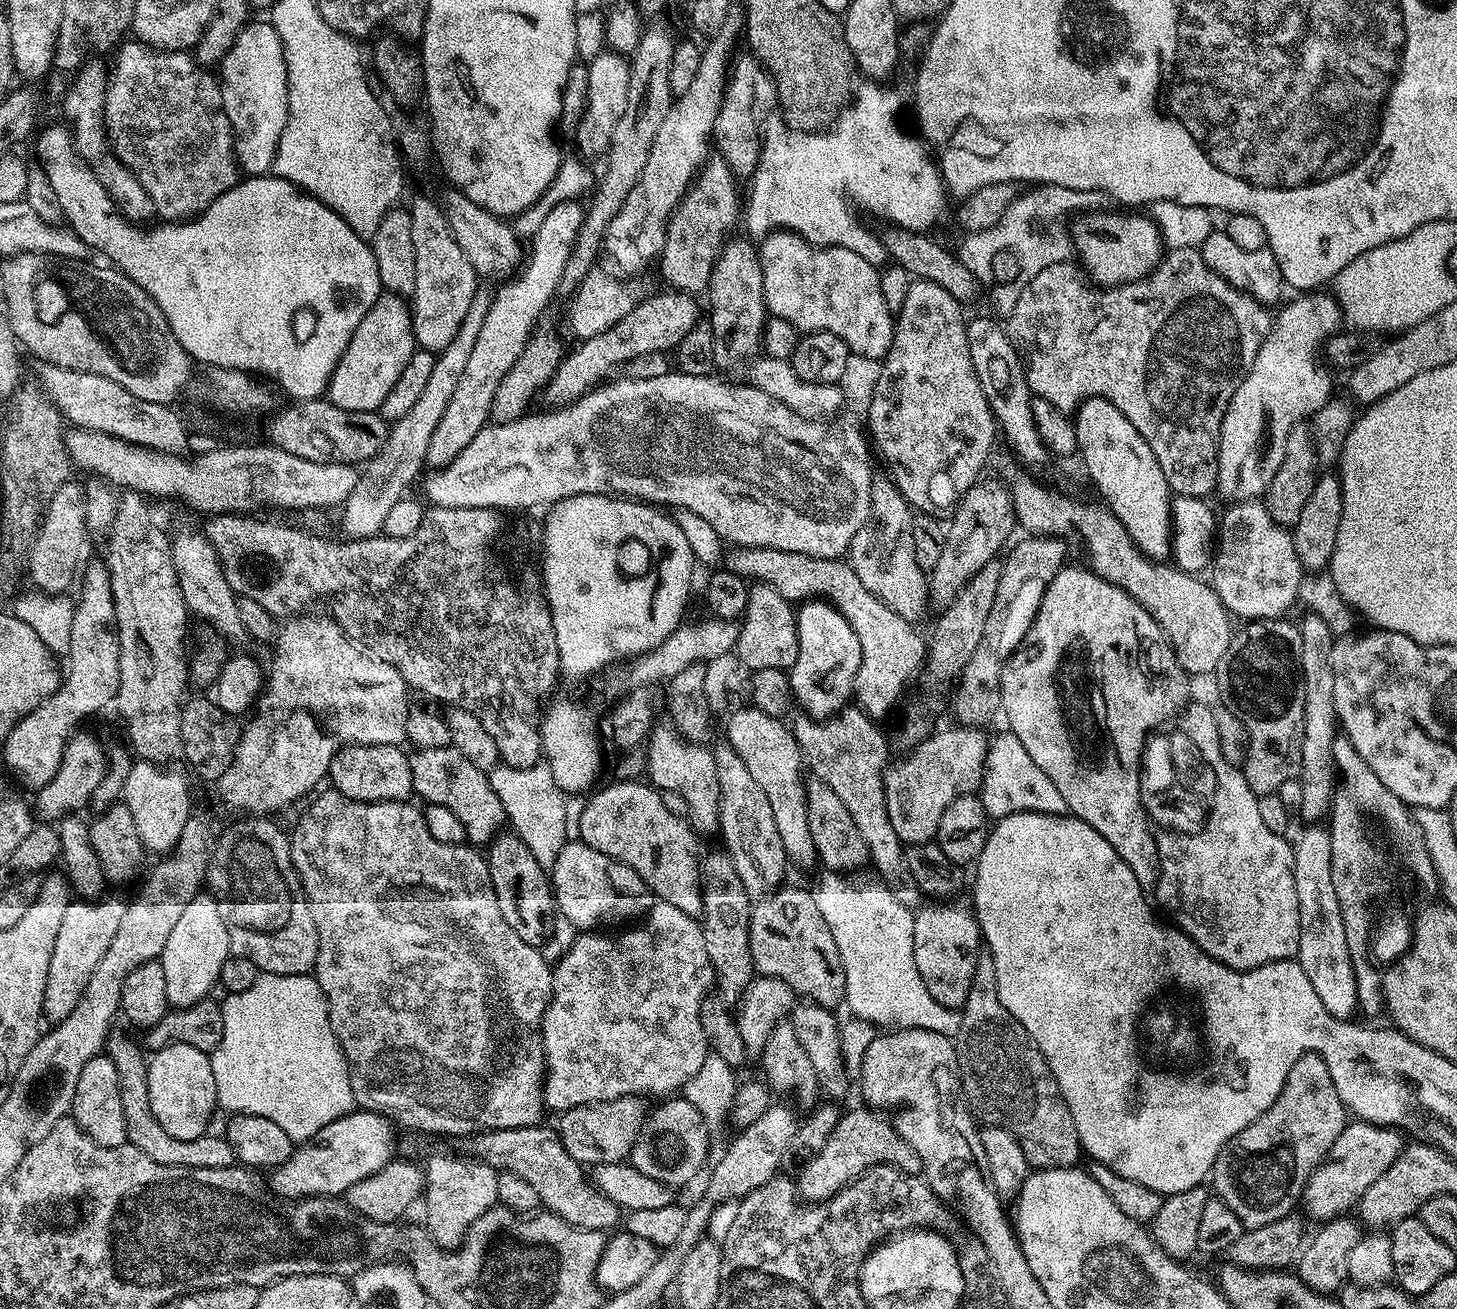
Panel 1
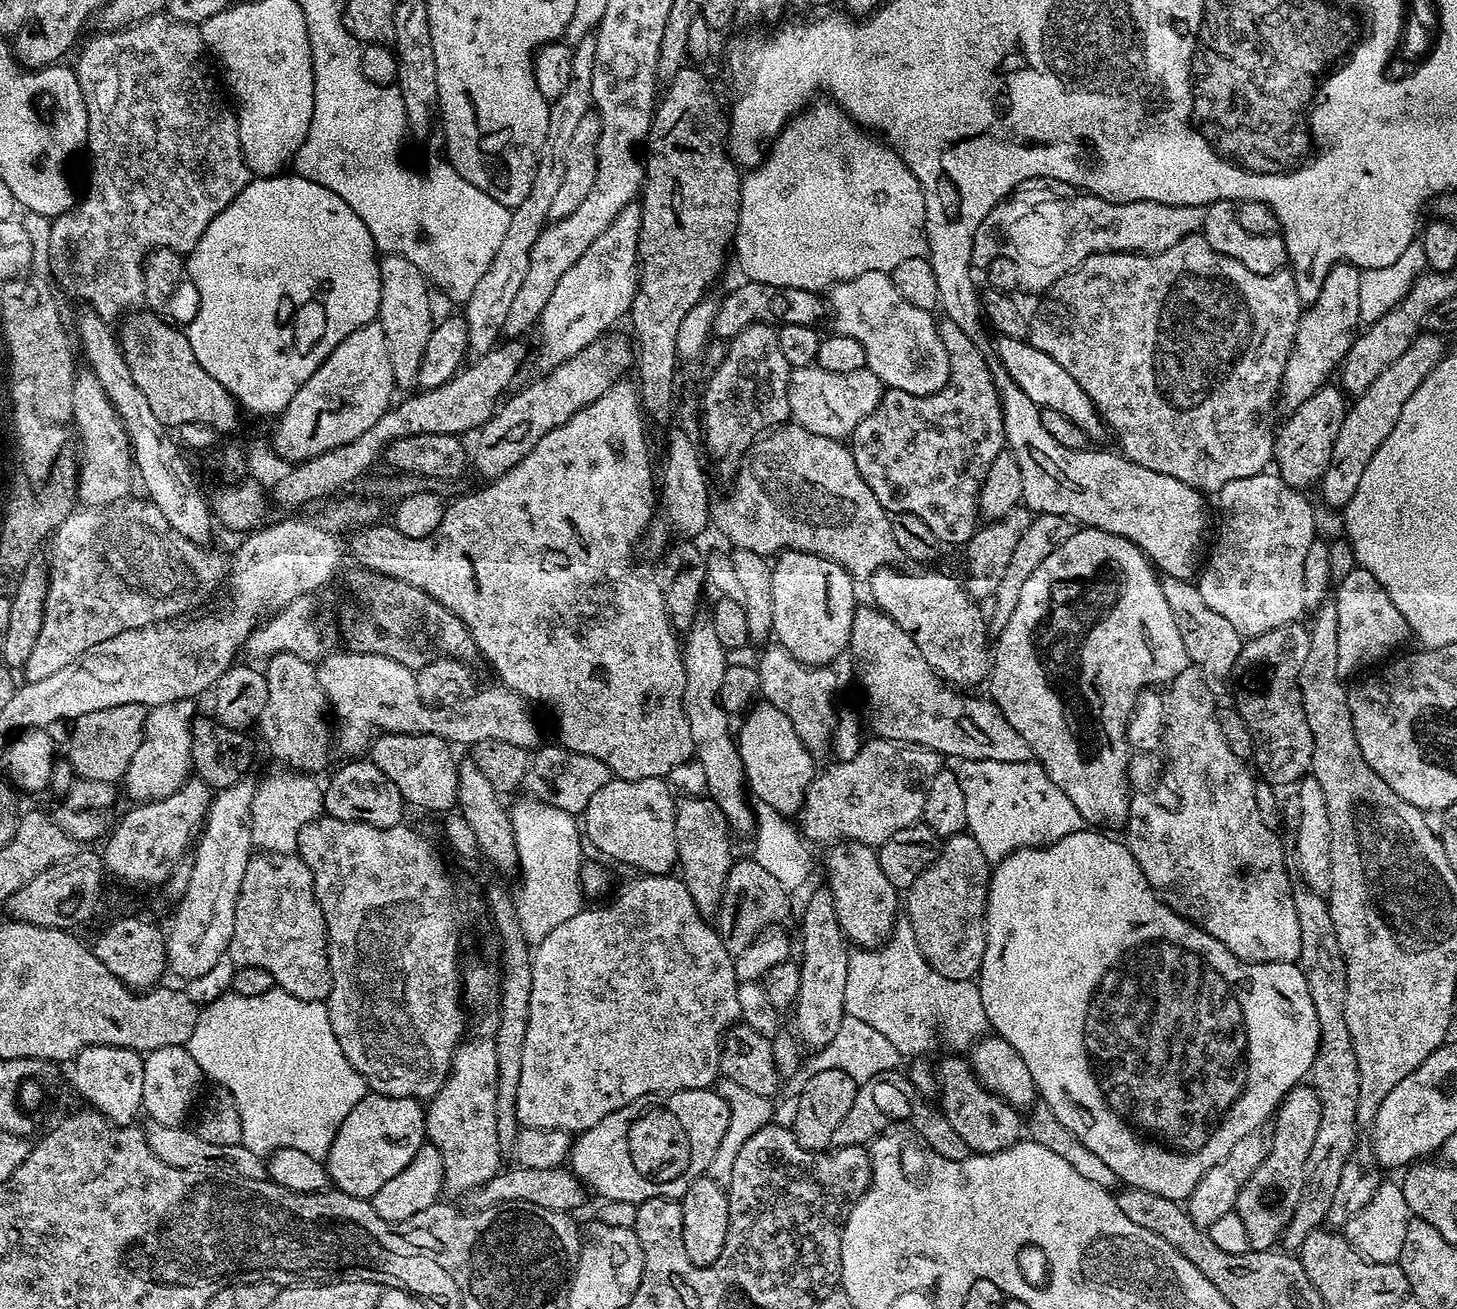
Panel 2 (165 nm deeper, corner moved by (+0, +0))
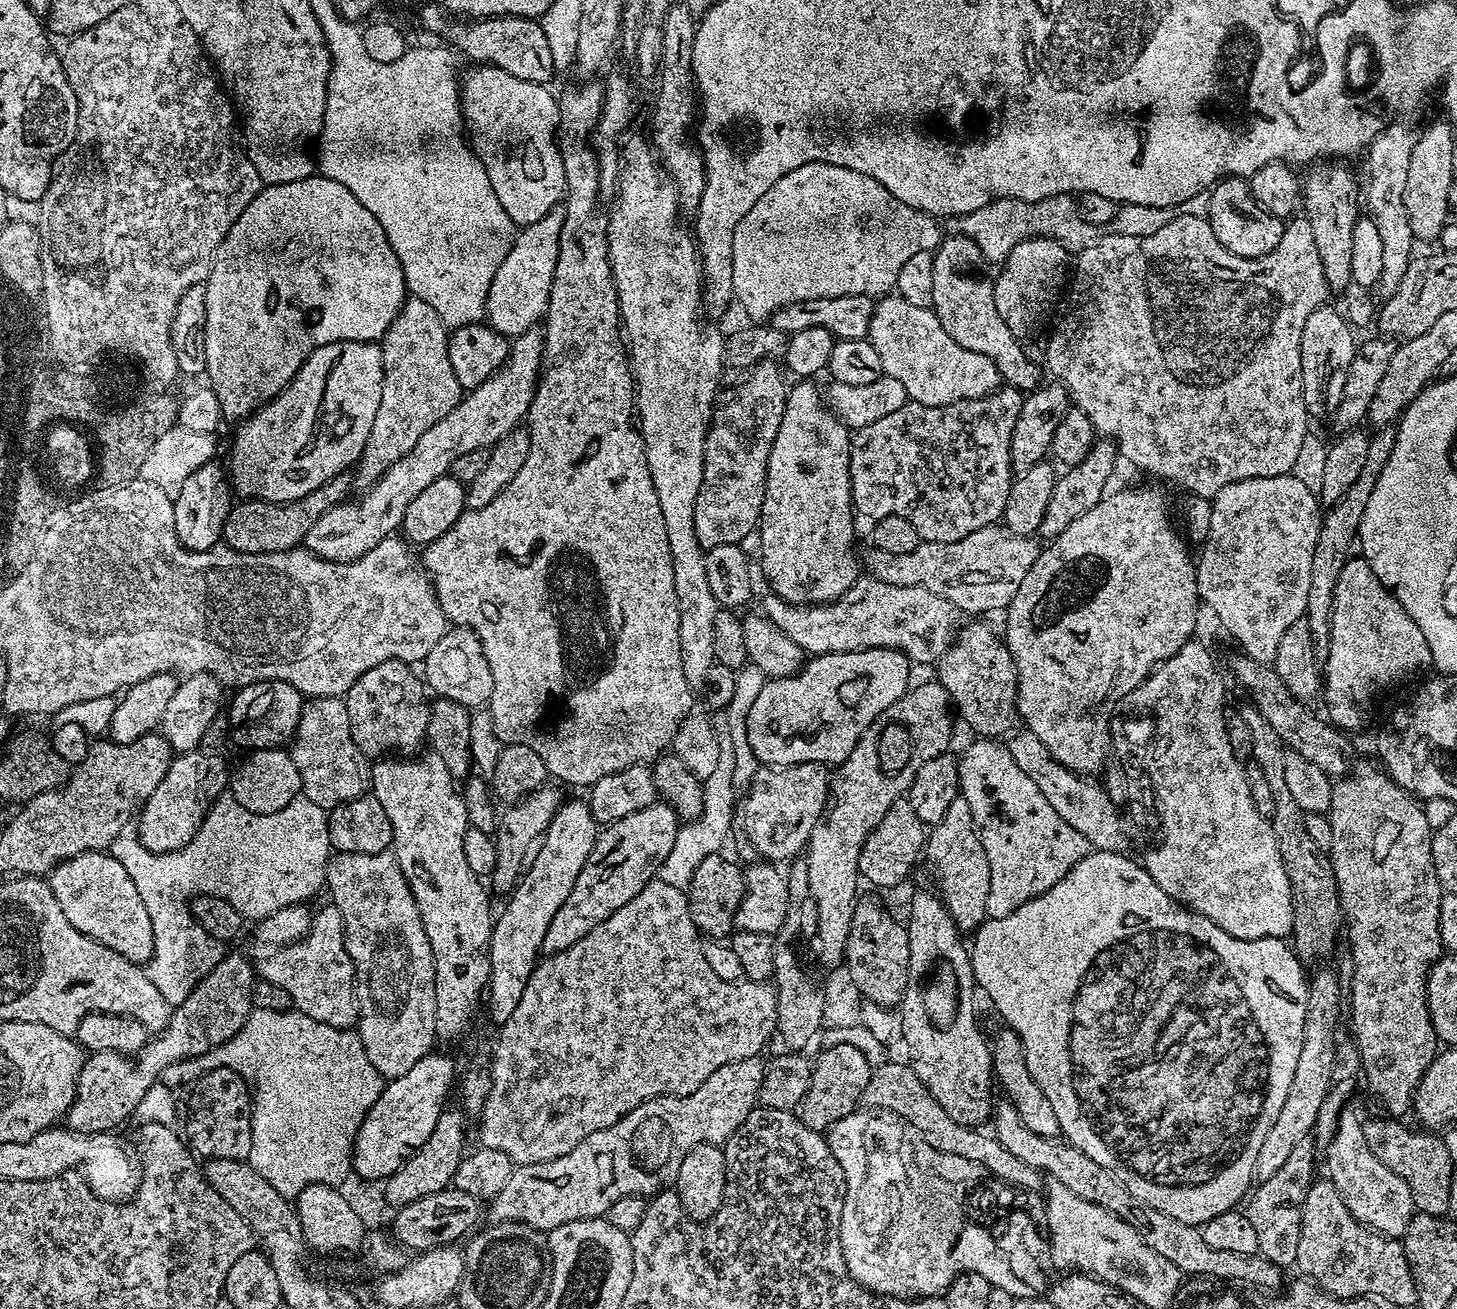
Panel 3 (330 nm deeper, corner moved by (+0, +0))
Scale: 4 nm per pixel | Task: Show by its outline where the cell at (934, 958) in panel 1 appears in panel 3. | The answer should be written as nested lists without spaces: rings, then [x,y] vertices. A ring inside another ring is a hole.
[[[956,796],[954,802],[950,802],[946,814],[942,814],[942,823],[931,825],[922,856],[925,861],[928,859],[928,868],[932,871],[933,882],[936,883],[935,891],[946,906],[956,927],[964,934],[975,933],[988,916],[986,898],[990,898],[990,862],[986,862],[986,850],[982,850],[980,835],[976,833],[976,828],[972,825],[970,806],[966,806],[964,796]]]

